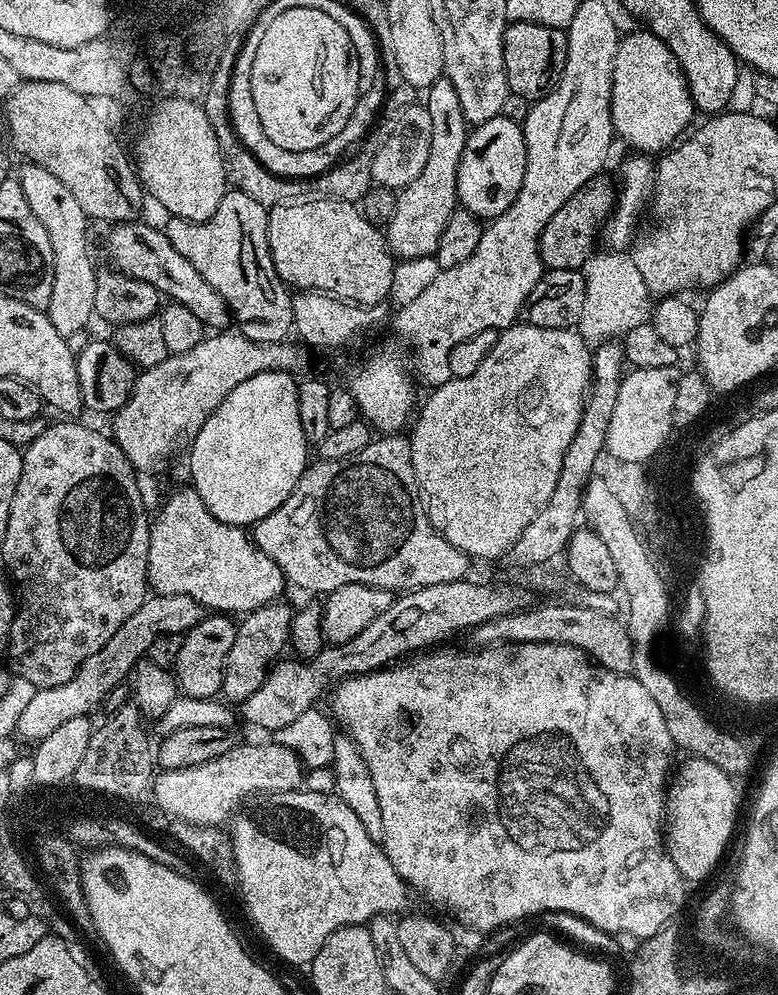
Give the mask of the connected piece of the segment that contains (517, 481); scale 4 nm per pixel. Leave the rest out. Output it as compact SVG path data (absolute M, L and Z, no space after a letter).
M517 322L505 328L495 337L492 349L484 356L484 361L469 374L450 378L444 384L435 385L432 392L423 400L418 408L418 415L411 425L412 461L416 481L420 483L420 491L426 501L428 519L441 536L446 538L458 550L462 550L470 558L481 556L484 560L492 560L495 556L503 557L518 542L518 534L534 522L534 514L550 502L550 494L554 494L554 486L558 482L558 474L562 470L562 458L566 454L566 446L570 446L570 438L574 438L574 430L578 430L578 422L582 418L584 401L588 395L588 387L592 385L592 353L588 341L580 337L579 331L572 328L543 328L530 326L527 322Z

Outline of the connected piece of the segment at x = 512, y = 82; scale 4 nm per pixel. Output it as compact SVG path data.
M514 20L504 29L504 65L508 90L513 97L535 102L558 82L566 66L568 37L565 29L542 26L525 20Z

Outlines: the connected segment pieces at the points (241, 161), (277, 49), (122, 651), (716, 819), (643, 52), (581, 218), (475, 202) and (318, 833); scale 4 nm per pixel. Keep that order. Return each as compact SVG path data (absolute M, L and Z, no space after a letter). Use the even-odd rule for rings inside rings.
M216 76L216 84L212 84L211 95L208 95L208 116L216 128L225 183L235 191L247 194L260 205L269 208L278 204L296 204L299 200L313 198L344 200L348 204L356 204L368 189L373 187L372 161L367 155L356 156L353 160L345 159L326 171L307 178L283 178L269 171L241 144L236 129L232 126L232 118L228 115L228 87L231 81L232 76Z
M288 4L288 8L280 8L280 12L261 11L255 19L260 24L260 52L256 52L256 68L252 68L252 96L256 96L256 108L260 108L260 120L264 120L268 136L272 136L276 144L284 144L284 148L312 148L312 144L328 140L328 136L344 124L344 116L352 112L352 100L356 100L356 51L352 49L352 35L344 20L335 18L327 9L320 8L320 4Z
M149 595L142 602L142 606L138 606L138 610L114 632L109 642L97 653L86 658L75 672L74 678L62 682L62 686L37 688L34 698L30 698L30 703L26 705L26 710L22 710L22 718L18 718L15 735L24 740L39 742L55 727L62 725L62 722L78 715L89 715L108 693L131 675L137 661L147 657L150 642L154 642L154 638L180 636L190 631L205 615L204 605L189 596Z
M692 756L684 765L675 769L666 788L664 801L664 824L666 825L666 847L674 866L683 874L685 881L704 880L716 868L716 863L724 856L724 847L732 840L732 831L736 828L736 811L740 800L736 797L737 781L723 772L712 761Z
M639 30L621 35L620 45L614 54L614 68L612 70L612 101L610 114L612 115L612 131L640 154L663 153L673 147L689 131L688 123L694 117L690 90L686 86L686 78L680 72L678 58L670 54L670 46L662 42L652 32Z
M608 174L595 176L550 222L546 222L546 230L542 230L540 235L540 257L548 270L570 270L571 268L580 270L584 264L594 254L594 249L598 244L598 237L601 235L604 224L608 220L608 215L612 213L612 207L616 203L618 188Z
M498 115L490 118L490 122L475 125L466 138L466 146L462 150L462 162L458 162L458 186L456 199L459 207L465 212L472 212L477 218L491 218L502 214L518 198L518 190L522 190L522 178L526 175L526 138L521 121L512 120L509 116Z
M308 791L261 795L252 802L257 804L237 811L230 824L236 879L249 918L256 923L261 938L272 947L274 955L281 956L288 964L304 966L311 965L330 934L340 927L367 925L376 916L403 913L410 895L408 883L390 866L383 847L366 834L361 819L346 802L331 791Z

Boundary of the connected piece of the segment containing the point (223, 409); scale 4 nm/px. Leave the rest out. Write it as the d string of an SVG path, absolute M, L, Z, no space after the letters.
M263 372L254 374L242 386L234 386L226 394L224 403L198 430L190 442L188 452L188 472L192 475L191 487L202 498L202 502L218 518L218 522L251 526L259 517L270 514L294 490L296 477L304 473L304 447L306 441L302 434L302 422L296 420L295 379L288 380L289 373Z

